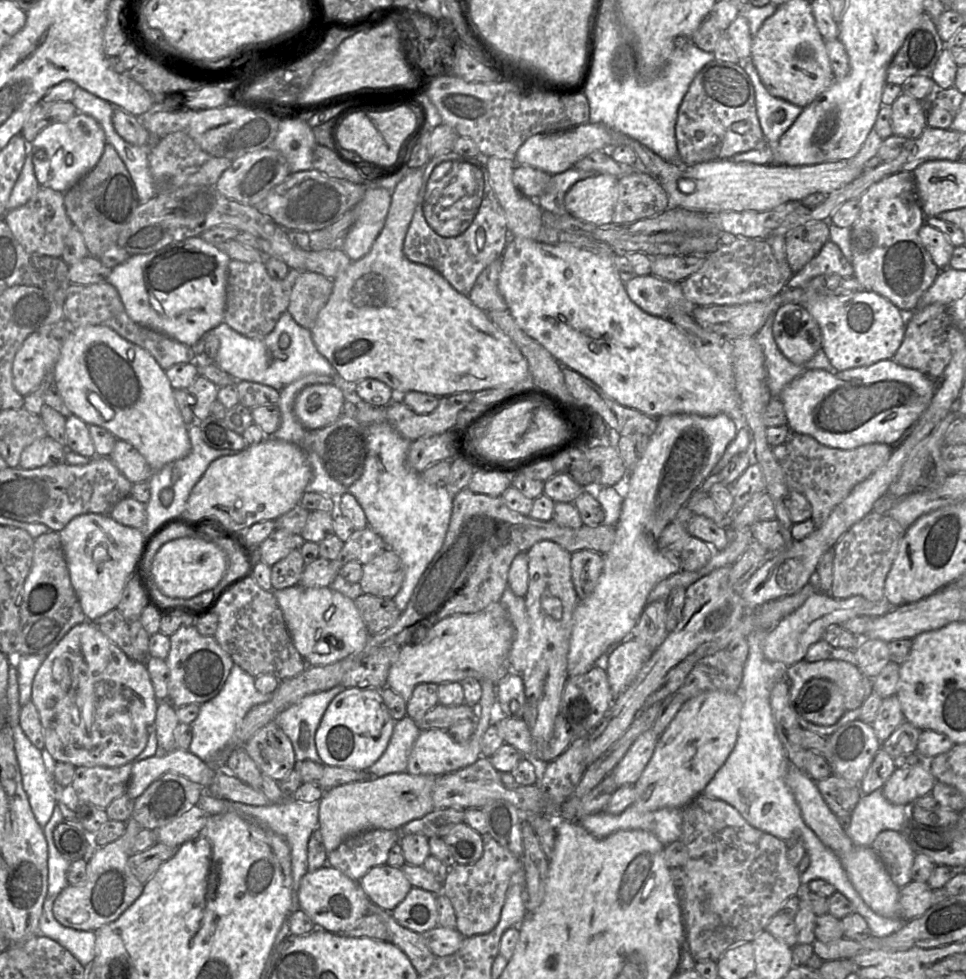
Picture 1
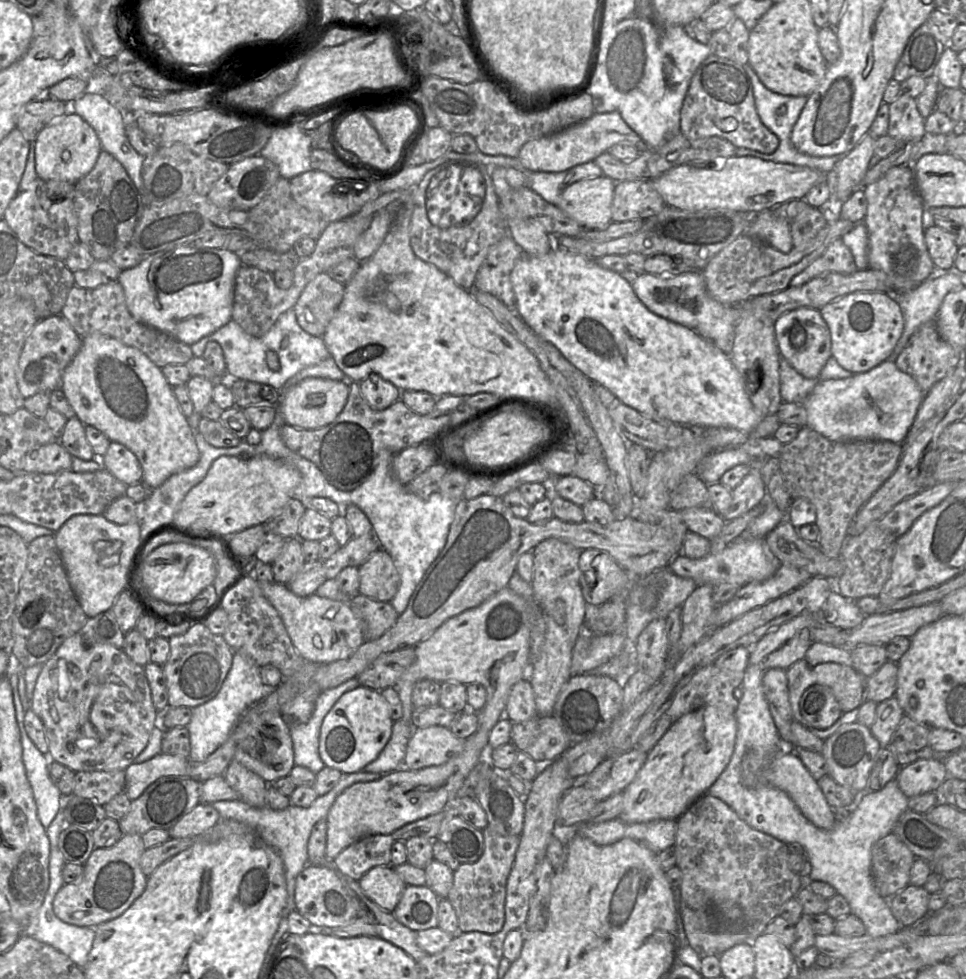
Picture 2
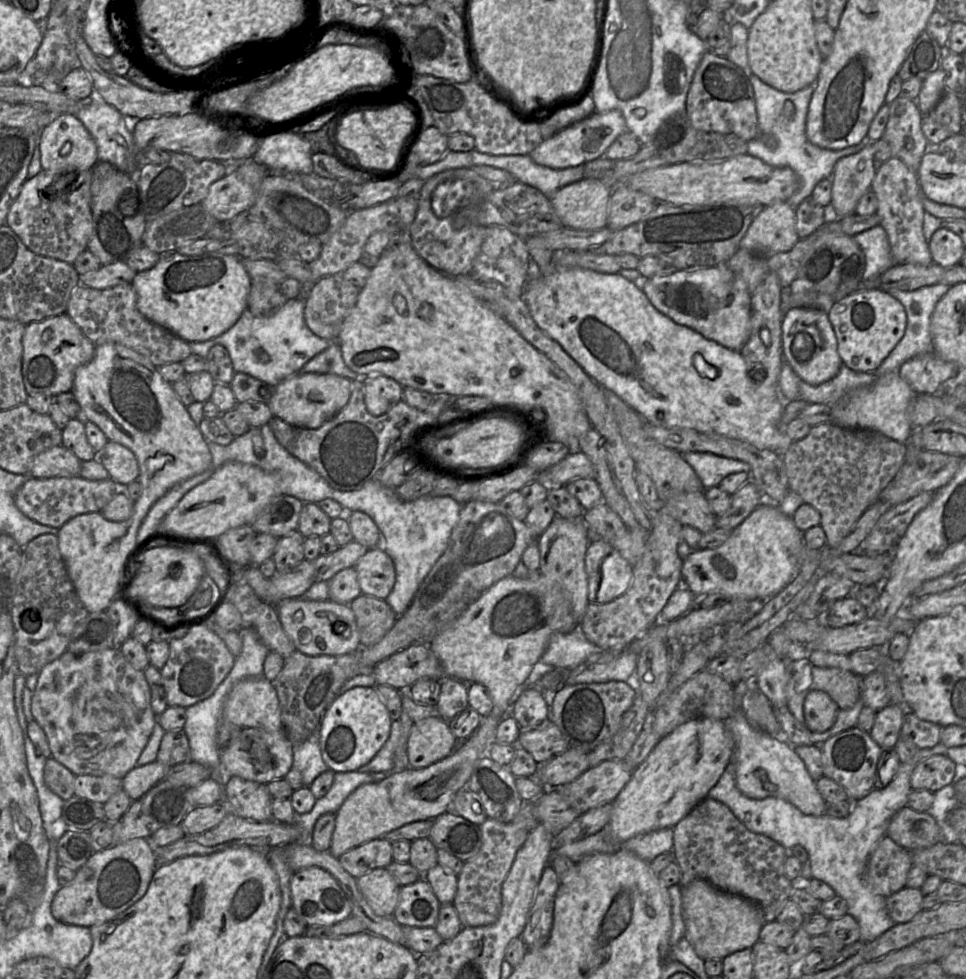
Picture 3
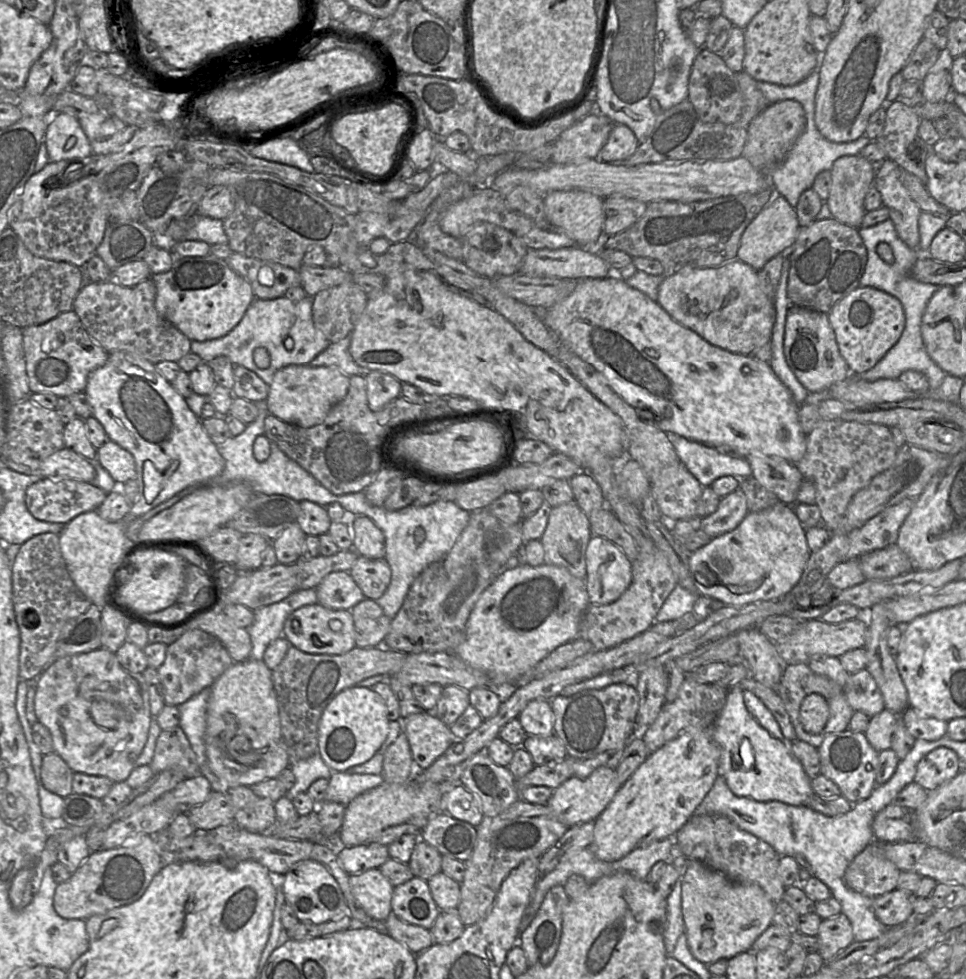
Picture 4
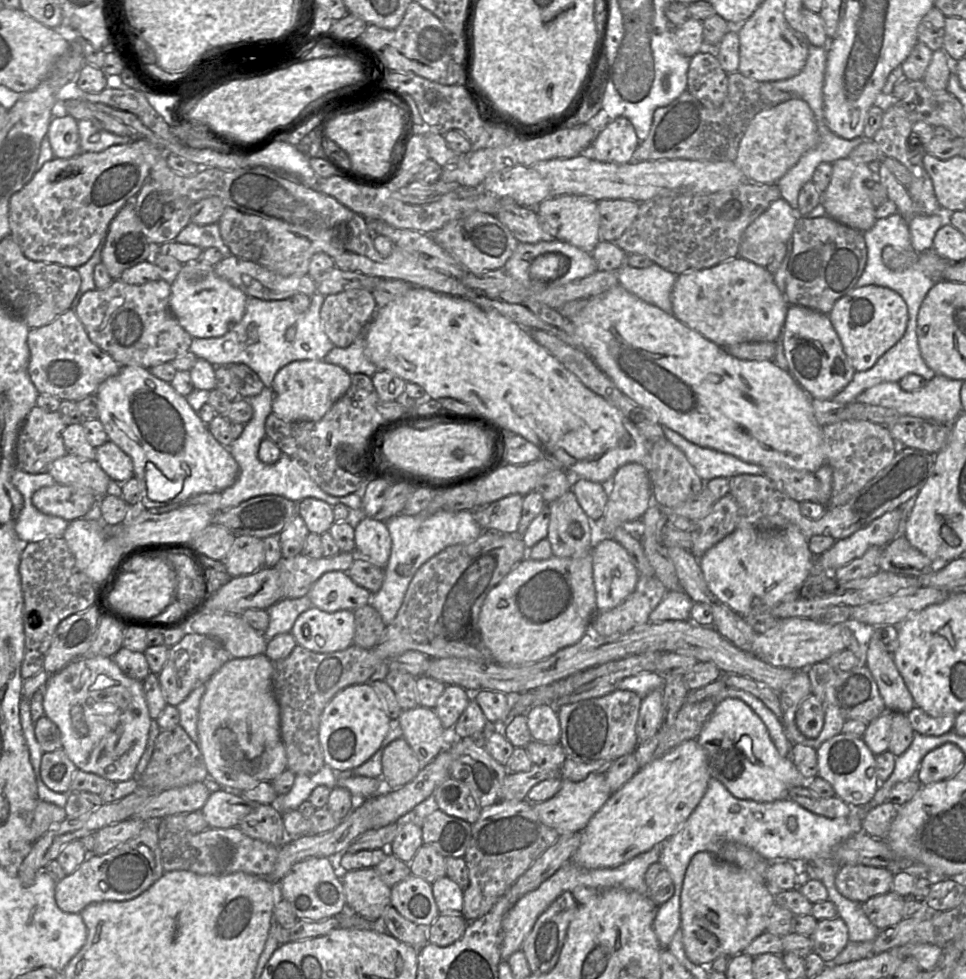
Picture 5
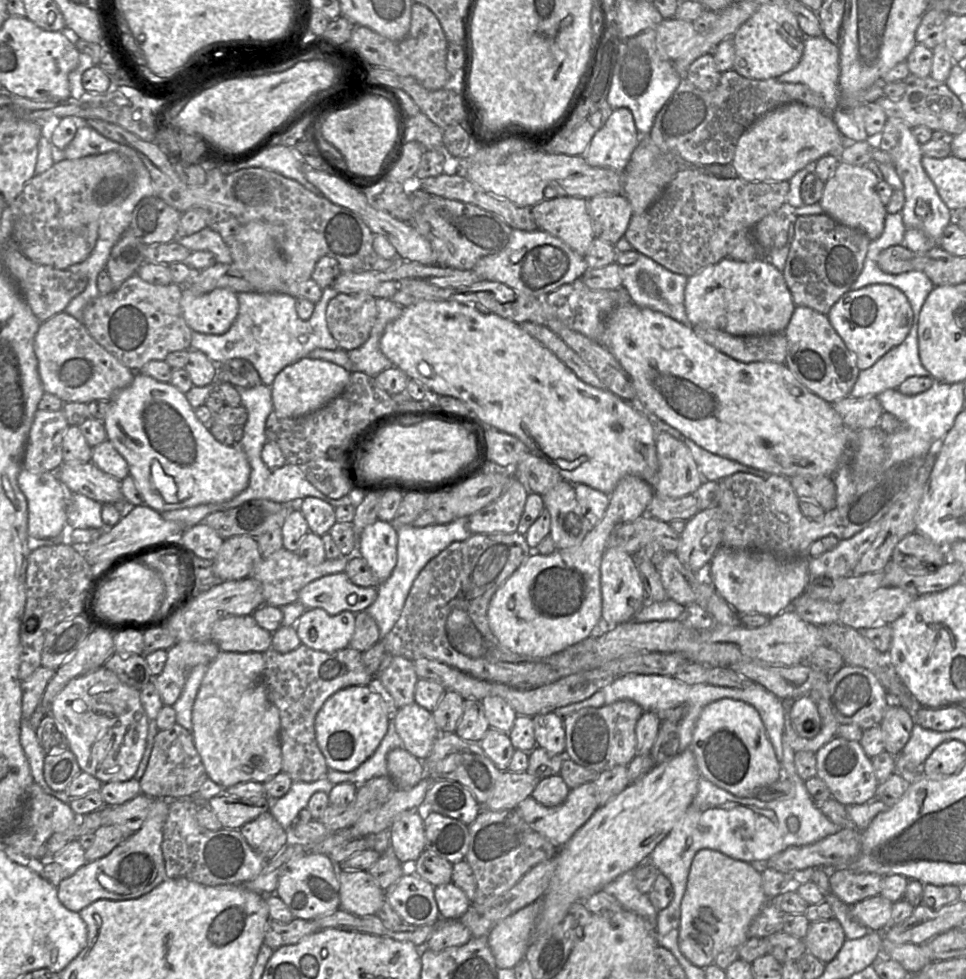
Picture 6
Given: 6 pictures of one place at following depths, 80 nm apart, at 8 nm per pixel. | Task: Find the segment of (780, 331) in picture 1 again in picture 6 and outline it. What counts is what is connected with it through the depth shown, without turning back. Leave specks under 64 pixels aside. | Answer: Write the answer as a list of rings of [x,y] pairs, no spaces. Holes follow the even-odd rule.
[[[796,306],[784,334],[787,338],[785,364],[808,390],[828,403],[850,395],[860,369],[854,353],[846,347],[827,315],[810,307]]]

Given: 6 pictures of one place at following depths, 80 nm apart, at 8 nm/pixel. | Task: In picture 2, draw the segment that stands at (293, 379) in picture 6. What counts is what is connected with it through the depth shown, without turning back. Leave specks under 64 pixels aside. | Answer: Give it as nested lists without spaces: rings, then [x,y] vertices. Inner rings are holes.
[[[307,377],[290,386],[278,402],[279,409],[288,425],[303,429],[317,429],[331,423],[344,408],[349,385],[342,380]]]

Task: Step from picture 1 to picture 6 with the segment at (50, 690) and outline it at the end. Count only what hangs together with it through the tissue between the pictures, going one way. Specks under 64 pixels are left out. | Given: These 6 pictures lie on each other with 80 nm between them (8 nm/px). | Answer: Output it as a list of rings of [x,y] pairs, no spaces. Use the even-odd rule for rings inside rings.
[[[101,666],[69,681],[53,700],[48,713],[57,721],[76,756],[81,771],[86,772],[103,784],[132,779],[138,769],[146,748],[149,718],[140,701],[140,691],[123,682],[115,673]]]

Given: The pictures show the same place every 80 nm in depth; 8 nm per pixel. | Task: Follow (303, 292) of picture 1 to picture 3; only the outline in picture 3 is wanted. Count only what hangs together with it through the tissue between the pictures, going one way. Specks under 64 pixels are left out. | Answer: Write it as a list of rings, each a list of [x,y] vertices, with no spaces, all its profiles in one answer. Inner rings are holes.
[[[333,274],[314,282],[304,294],[304,320],[317,336],[337,340],[344,319],[355,306],[360,288]]]

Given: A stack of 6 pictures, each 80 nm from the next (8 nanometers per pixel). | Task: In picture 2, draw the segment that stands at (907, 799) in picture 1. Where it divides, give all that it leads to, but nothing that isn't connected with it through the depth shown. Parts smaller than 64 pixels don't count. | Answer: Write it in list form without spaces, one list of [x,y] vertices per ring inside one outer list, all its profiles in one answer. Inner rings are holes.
[[[923,756],[901,767],[894,778],[899,788],[909,798],[934,792],[947,777],[943,759]]]

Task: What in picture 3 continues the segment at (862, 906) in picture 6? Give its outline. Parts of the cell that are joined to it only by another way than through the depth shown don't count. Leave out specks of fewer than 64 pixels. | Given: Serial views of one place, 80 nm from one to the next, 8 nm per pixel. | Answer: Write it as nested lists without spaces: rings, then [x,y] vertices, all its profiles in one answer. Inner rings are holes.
[[[904,886],[885,898],[887,912],[895,924],[906,923],[922,911],[923,897],[920,889]]]

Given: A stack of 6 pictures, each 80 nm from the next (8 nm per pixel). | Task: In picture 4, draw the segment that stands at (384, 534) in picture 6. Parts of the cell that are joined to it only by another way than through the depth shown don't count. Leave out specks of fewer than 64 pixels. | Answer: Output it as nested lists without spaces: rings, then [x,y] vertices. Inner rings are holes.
[[[367,516],[346,517],[352,531],[353,549],[371,559],[385,558],[385,537],[381,529]]]

